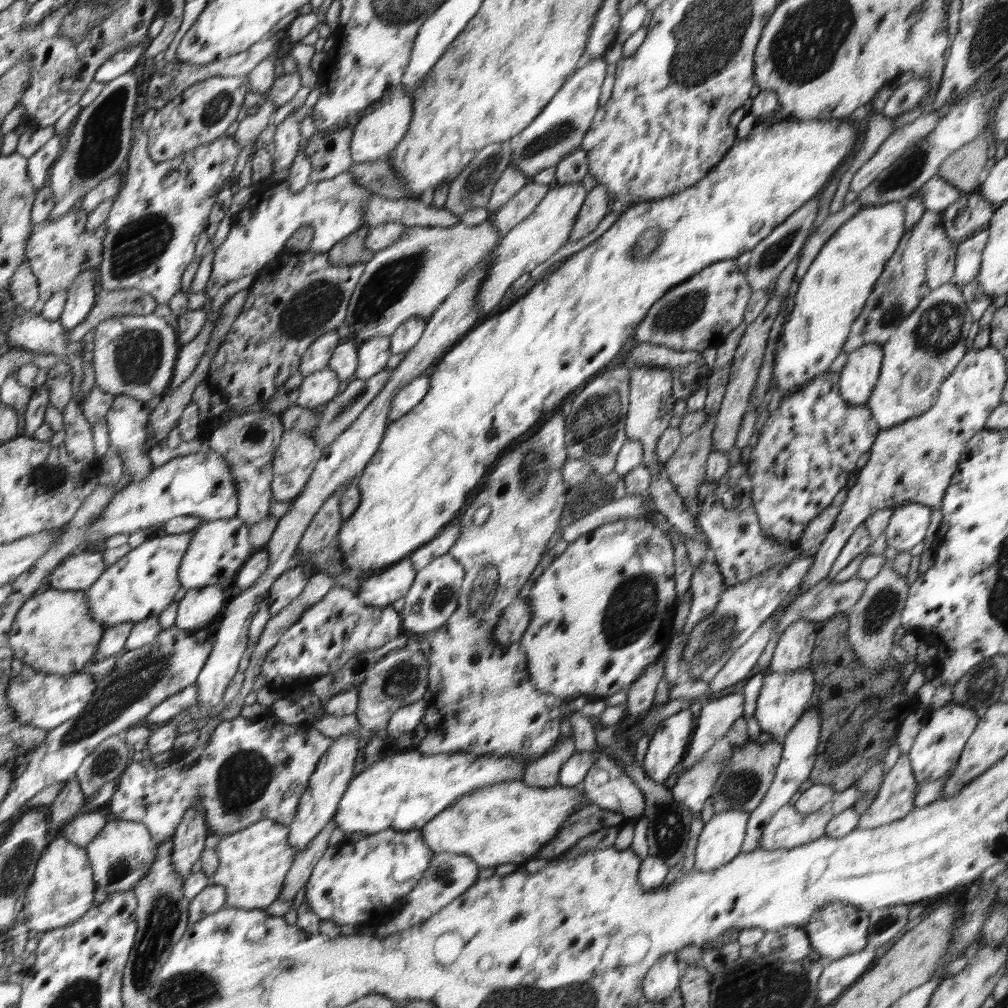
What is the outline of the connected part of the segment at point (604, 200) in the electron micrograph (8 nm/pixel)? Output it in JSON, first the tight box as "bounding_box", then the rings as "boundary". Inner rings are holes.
{"bounding_box":[570,185,611,242],"boundary":[[[602,185],[588,192],[583,209],[579,211],[578,221],[572,229],[570,241],[576,242],[588,236],[596,226],[610,213],[611,195]]]}

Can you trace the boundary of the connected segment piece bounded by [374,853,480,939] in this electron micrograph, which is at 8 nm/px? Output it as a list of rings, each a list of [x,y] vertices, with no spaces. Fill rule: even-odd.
[[[435,853],[432,865],[424,872],[422,880],[404,899],[402,910],[396,916],[390,915],[384,921],[380,921],[374,935],[379,939],[392,938],[392,936],[396,939],[404,932],[403,930],[414,928],[417,924],[428,920],[474,885],[478,879],[479,869],[479,864],[476,864],[468,855]]]

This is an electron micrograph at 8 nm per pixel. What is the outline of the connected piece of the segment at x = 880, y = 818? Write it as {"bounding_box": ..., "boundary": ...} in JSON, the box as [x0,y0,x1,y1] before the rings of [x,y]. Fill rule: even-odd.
{"bounding_box":[858,754,918,829],"boundary":[[[901,754],[892,769],[884,775],[883,785],[868,806],[867,812],[860,816],[858,829],[878,828],[903,816],[915,808],[918,782],[907,754]]]}

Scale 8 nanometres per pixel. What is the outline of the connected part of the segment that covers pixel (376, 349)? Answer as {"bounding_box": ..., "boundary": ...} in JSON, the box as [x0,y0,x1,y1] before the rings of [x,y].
{"bounding_box":[356,336,392,380],"boundary":[[[385,336],[374,337],[358,346],[356,378],[366,380],[374,377],[386,366],[388,358],[392,356],[390,339],[391,337]]]}

